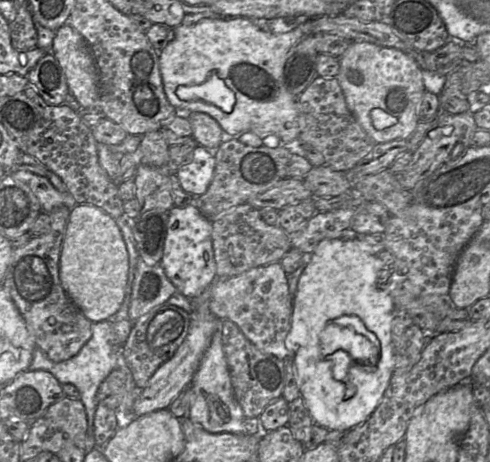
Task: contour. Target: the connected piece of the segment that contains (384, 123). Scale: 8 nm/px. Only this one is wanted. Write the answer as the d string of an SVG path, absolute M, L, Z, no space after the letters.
M351 42L349 47L343 53L343 55L339 58L339 73L336 76L337 81L340 84L342 92L345 97L345 101L348 109L359 122L364 131L372 138L375 144L381 144L390 142L393 140L402 140L409 139L411 135L414 133L418 123L419 123L419 112L420 112L420 103L422 101L422 97L425 93L426 89L426 80L424 80L424 72L420 69L420 67L416 64L416 62L411 59L407 54L394 49L379 46L373 43L368 42Z

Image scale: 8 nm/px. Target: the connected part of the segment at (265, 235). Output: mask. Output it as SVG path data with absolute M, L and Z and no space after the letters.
M248 203L231 208L212 221L212 245L216 279L228 279L252 268L279 262L292 248L290 235L280 226L267 224L260 210Z

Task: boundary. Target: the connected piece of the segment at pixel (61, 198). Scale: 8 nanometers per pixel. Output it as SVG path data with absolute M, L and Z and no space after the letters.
M27 170L12 171L6 174L10 174L12 178L25 183L31 189L31 191L39 200L39 203L41 205L41 210L43 212L51 213L56 207L59 206L66 206L68 209L72 210L73 208L75 208L76 205L78 205L74 197L69 192L64 192L64 193L59 192L51 184L51 182L47 177L34 174Z

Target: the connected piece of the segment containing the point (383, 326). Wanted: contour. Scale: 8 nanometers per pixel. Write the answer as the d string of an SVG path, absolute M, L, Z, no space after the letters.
M357 237L324 239L309 255L309 262L299 278L297 290L292 300L291 327L286 338L286 347L293 356L297 384L306 408L314 423L325 427L328 431L349 431L364 423L380 403L394 374L395 355L392 342L392 321L395 317L396 308L388 292L379 287L379 271L383 266L383 263L376 256L364 250Z

